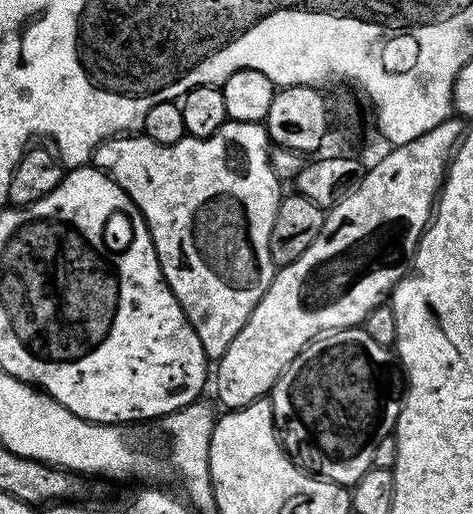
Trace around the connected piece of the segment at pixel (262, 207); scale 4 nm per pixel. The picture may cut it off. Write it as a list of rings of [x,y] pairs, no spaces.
[[[228,120],[212,136],[199,140],[185,135],[173,144],[155,144],[143,134],[120,134],[97,146],[91,163],[107,172],[138,206],[154,242],[168,288],[180,303],[209,361],[218,362],[238,330],[246,326],[254,306],[266,294],[278,271],[270,254],[270,230],[282,195],[282,181],[271,166],[270,137],[263,123]]]

